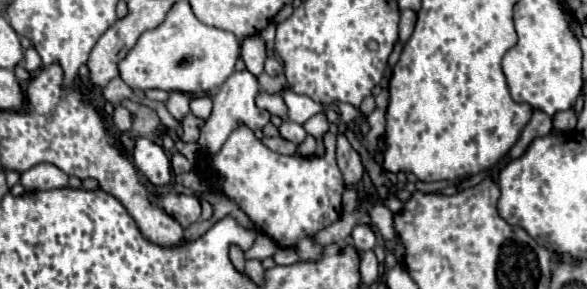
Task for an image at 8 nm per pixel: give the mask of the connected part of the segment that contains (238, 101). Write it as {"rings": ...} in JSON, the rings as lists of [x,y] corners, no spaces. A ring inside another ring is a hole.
{"rings":[[[242,70],[242,72],[234,72],[218,90],[218,94],[212,98],[214,106],[212,106],[212,114],[208,116],[206,124],[202,126],[200,130],[200,138],[198,138],[198,144],[202,148],[204,154],[208,156],[214,156],[218,154],[218,150],[222,148],[222,144],[226,142],[226,138],[230,136],[230,132],[238,126],[248,126],[252,130],[260,130],[262,126],[268,124],[270,120],[270,114],[266,110],[260,110],[256,104],[254,104],[254,98],[258,94],[260,86],[258,86],[258,80],[256,76],[252,76],[248,70]]]}

